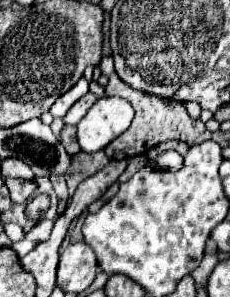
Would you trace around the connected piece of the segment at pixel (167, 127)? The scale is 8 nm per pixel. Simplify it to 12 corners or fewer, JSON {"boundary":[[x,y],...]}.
{"boundary":[[114,71],[106,95],[126,99],[136,117],[104,151],[110,161],[146,153],[162,141],[188,147],[214,139],[184,105],[134,91]]}

